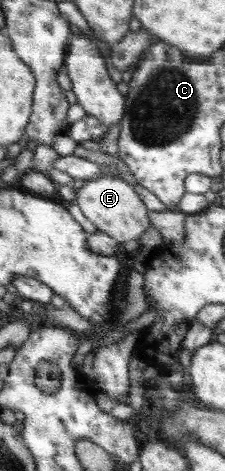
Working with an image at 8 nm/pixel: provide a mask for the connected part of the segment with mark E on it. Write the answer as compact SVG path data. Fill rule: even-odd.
M100 177L85 181L76 193L76 200L83 215L97 227L97 230L107 233L119 244L138 239L150 226L148 209L135 193L133 184L121 178Z

